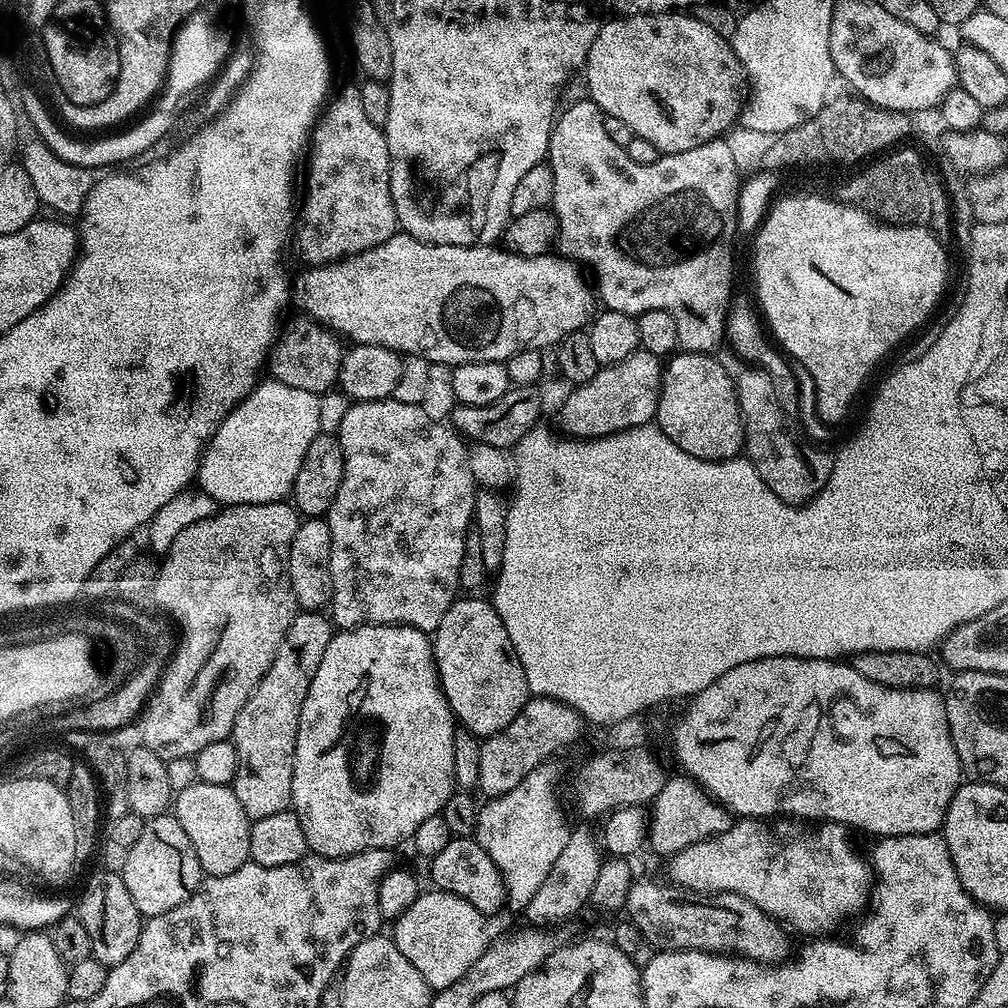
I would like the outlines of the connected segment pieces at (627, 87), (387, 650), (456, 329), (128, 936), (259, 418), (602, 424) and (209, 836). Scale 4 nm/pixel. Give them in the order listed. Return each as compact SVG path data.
M680 10L644 12L640 16L622 16L611 19L608 21L605 19L601 23L582 69L584 80L588 83L587 95L599 106L600 111L605 116L622 118L622 122L626 122L626 126L630 126L633 136L646 138L646 142L658 146L658 150L662 154L694 150L694 146L702 146L706 142L723 137L739 121L741 111L746 104L746 75L735 50L732 49L731 43L727 39L720 37L709 26L706 26L705 22L699 21L693 14L685 14Z
M364 624L360 628L346 628L337 631L333 635L330 646L326 646L326 654L322 654L322 662L318 662L318 674L310 682L310 690L306 694L306 702L302 702L302 714L298 722L298 738L296 739L296 753L294 754L294 778L292 779L292 808L296 817L302 822L302 830L306 834L306 842L309 849L315 855L325 858L339 858L341 856L353 856L356 852L365 852L371 848L395 849L396 844L411 841L414 830L418 830L421 822L426 822L426 818L441 815L444 811L444 804L454 791L452 783L456 780L456 732L458 724L452 715L448 700L444 697L444 691L440 688L440 676L436 673L436 660L432 656L432 641L429 633L420 632L417 628L411 628L405 624Z
M397 231L395 236L391 236L382 246L374 246L371 252L359 252L357 256L346 256L342 260L335 261L323 266L305 267L305 272L294 280L294 300L300 303L301 313L307 314L317 324L323 324L325 328L332 329L337 336L353 345L377 344L388 347L392 351L409 356L421 356L433 366L448 364L455 366L466 362L490 362L498 360L506 362L516 352L521 352L527 348L537 350L548 350L559 345L561 340L565 340L571 332L579 332L593 319L592 300L594 304L594 292L584 281L584 276L579 272L571 259L563 255L545 254L543 256L520 256L517 252L509 250L504 246L485 246L474 244L471 248L466 246L454 246L453 244L426 244L423 240L416 240L407 232Z
M100 870L85 886L80 904L78 900L78 915L82 926L86 926L90 933L92 959L102 962L110 969L118 966L118 962L126 962L126 958L134 954L134 946L138 946L140 937L142 917L138 906L134 906L134 898L130 898L130 890L126 890L123 875L115 871Z
M265 380L265 384L257 383L221 422L200 457L198 487L210 494L217 505L265 504L284 500L292 491L294 478L298 478L298 466L302 466L302 458L306 458L306 446L310 446L310 442L321 435L318 422L320 396L317 393L294 390L294 386L286 386L280 380Z
M643 350L630 354L630 358L622 358L617 364L606 364L597 367L594 378L585 384L577 384L571 389L572 393L560 404L560 424L569 432L569 437L579 438L590 442L599 436L612 436L615 432L643 428L651 425L656 419L658 398L660 397L660 381L662 379L661 357Z
M197 782L194 786L186 786L186 790L175 793L174 815L178 826L186 830L190 846L194 846L200 871L205 877L234 874L234 870L249 863L252 825L246 810L242 810L242 802L238 802L238 794L234 794L229 785Z

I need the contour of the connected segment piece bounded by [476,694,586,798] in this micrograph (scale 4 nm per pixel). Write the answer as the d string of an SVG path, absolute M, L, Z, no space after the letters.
M546 694L529 699L528 704L502 731L495 732L483 741L480 757L476 760L476 780L485 792L485 797L501 796L518 782L526 778L539 764L551 761L559 748L572 744L584 732L585 717L577 709L563 704L561 700L552 700Z

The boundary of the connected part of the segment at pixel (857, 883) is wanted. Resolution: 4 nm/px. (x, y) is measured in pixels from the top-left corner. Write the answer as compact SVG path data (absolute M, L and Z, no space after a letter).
M740 818L719 836L700 840L671 857L667 861L667 879L681 889L689 888L692 894L732 892L785 925L793 924L800 932L820 934L823 933L820 931L824 928L824 916L828 920L840 920L858 911L863 904L865 907L870 900L874 873L865 857L863 860L856 856L848 835L849 829L842 824L824 822L816 827L792 818L776 818L771 822L760 818Z

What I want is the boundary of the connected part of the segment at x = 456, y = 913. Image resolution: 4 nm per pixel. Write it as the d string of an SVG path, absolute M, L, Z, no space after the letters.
M439 890L425 891L394 922L394 930L391 929L390 935L396 941L398 950L406 954L406 962L422 974L422 978L428 983L428 987L433 990L439 990L446 986L454 986L458 978L482 958L484 949L490 943L490 935L484 929L486 918L466 898L458 898L449 892Z

